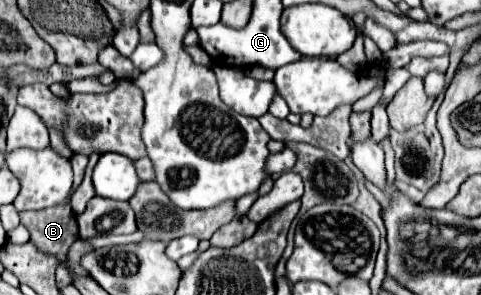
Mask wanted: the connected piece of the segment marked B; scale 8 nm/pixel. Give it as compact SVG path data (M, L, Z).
M69 204L53 206L49 210L23 212L21 224L29 230L29 242L47 256L55 256L63 266L67 262L69 246L79 238L77 218Z

